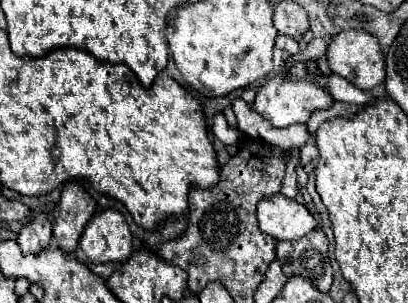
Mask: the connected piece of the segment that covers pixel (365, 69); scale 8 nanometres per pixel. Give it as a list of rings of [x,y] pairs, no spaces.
[[[349,29],[335,35],[327,49],[327,59],[333,73],[345,77],[363,91],[371,91],[375,85],[385,81],[385,57],[381,53],[381,45],[371,33],[363,29]]]

